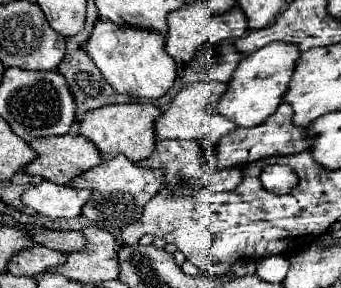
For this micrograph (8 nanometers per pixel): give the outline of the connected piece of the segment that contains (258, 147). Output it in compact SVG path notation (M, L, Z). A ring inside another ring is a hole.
M281 104L263 124L259 124L255 128L235 128L231 134L223 136L217 142L217 146L211 149L208 149L205 140L201 140L203 158L205 160L213 152L215 160L211 162L211 170L219 172L219 170L233 168L233 166L245 166L245 164L251 164L251 162L257 162L257 160L263 160L263 158L269 158L269 156L291 156L291 154L305 152L305 150L309 150L309 140L305 140L305 136L303 136L305 130L297 128L291 122L291 116L293 116L293 110L289 108L289 104Z

